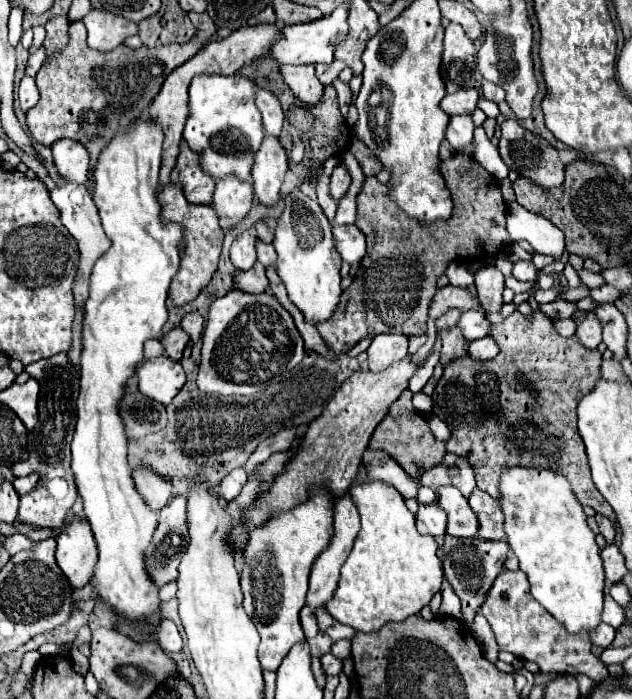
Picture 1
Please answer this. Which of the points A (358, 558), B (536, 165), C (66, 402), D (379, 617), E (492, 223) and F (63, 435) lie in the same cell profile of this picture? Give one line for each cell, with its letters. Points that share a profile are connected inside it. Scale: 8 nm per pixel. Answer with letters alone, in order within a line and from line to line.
A D
B
C F
E

